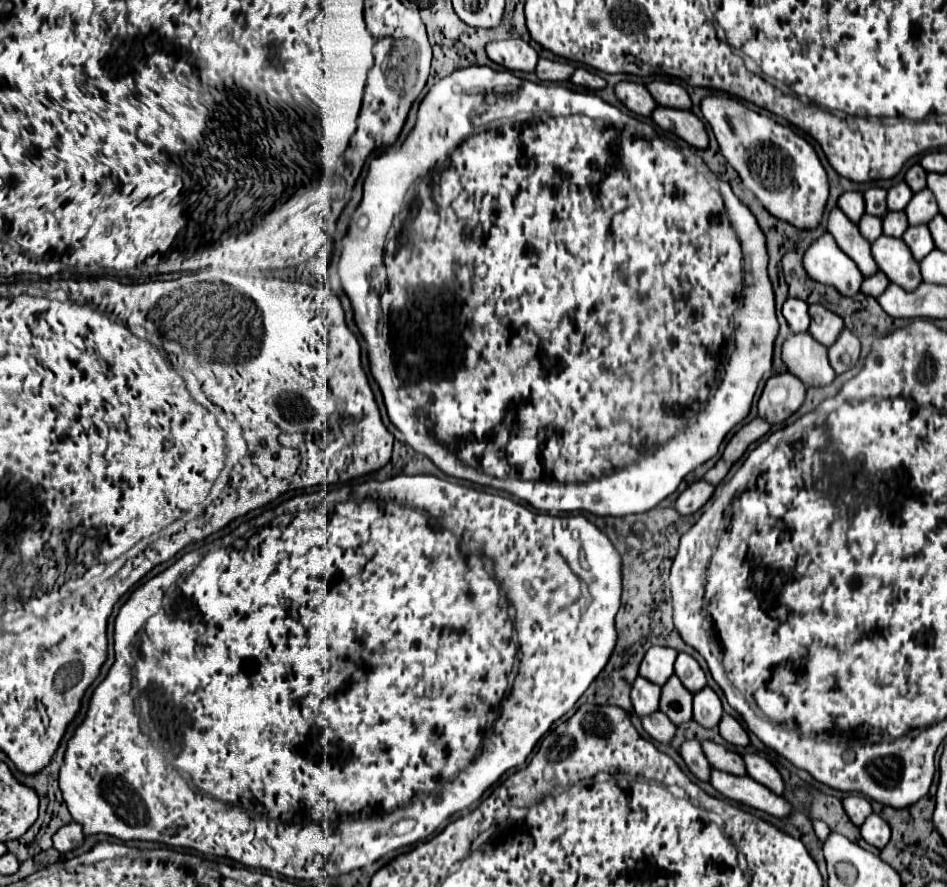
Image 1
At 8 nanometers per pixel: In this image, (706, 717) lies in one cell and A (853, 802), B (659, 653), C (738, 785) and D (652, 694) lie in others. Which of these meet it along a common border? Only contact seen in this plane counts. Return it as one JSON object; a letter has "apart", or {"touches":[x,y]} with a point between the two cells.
{"A":"apart","B":"apart","C":"apart","D":"apart"}

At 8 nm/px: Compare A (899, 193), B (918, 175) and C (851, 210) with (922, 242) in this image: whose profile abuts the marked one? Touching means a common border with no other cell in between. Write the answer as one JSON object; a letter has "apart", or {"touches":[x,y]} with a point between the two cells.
{"A":"apart","B":"apart","C":"apart"}

